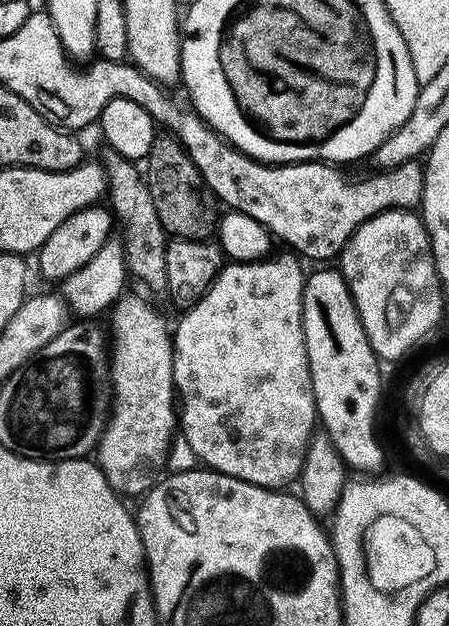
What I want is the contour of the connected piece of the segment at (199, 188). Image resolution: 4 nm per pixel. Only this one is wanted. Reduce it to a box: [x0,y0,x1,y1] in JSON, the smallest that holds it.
[146,131,222,241]

